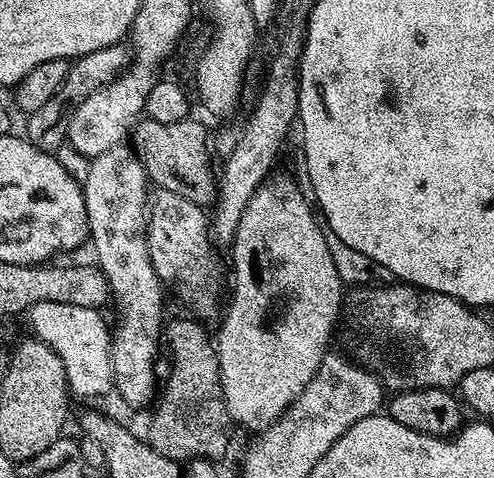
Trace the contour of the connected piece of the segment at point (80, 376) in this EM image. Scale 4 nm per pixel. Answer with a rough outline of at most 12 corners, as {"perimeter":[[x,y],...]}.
{"perimeter":[[36,301],[33,336],[62,359],[69,392],[113,388],[111,334],[97,308]]}

